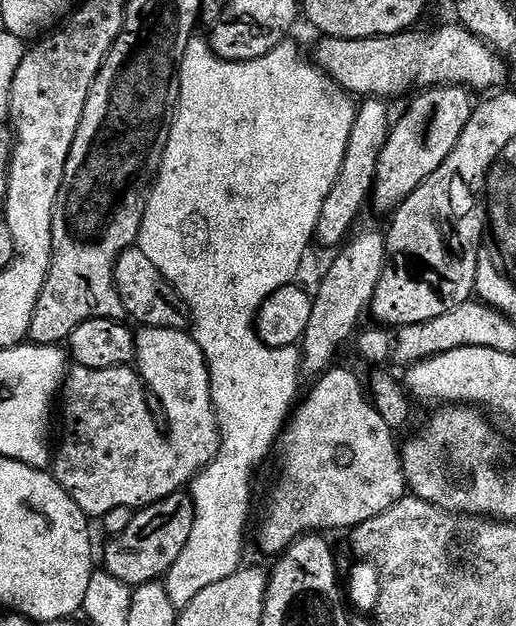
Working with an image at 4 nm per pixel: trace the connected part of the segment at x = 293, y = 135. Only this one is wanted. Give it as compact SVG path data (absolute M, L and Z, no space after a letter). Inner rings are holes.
M192 37L189 41L189 49L185 49L183 64L179 70L179 109L175 113L175 120L169 133L169 145L165 145L165 157L159 170L159 178L155 180L151 188L151 196L147 198L145 217L141 221L141 233L139 234L138 247L157 269L177 289L177 293L187 304L190 314L193 316L193 334L197 345L205 353L207 367L211 370L211 395L214 397L215 412L219 418L219 433L221 446L217 457L207 464L189 484L189 493L195 502L195 521L193 533L189 539L189 545L181 551L181 557L177 557L174 565L168 569L165 576L165 586L169 593L169 599L173 601L176 609L182 609L206 589L208 585L214 585L216 581L225 581L225 577L233 577L240 567L244 566L243 559L243 534L247 531L247 518L251 515L251 486L255 483L255 470L267 459L271 450L276 450L281 436L285 430L285 424L292 414L297 403L299 391L299 375L301 376L301 351L298 346L293 347L270 347L259 340L255 332L255 319L259 315L261 305L277 289L290 287L296 282L299 270L303 267L303 258L307 255L307 246L312 246L317 229L317 221L321 217L321 209L341 173L341 165L345 161L345 149L349 145L349 133L353 129L357 103L348 92L332 85L325 78L318 67L307 63L299 56L299 47L294 41L282 43L276 51L269 52L260 59L250 59L234 63L225 61L213 53L210 42L206 38Z

